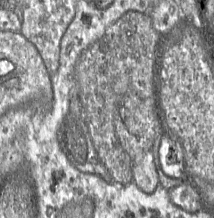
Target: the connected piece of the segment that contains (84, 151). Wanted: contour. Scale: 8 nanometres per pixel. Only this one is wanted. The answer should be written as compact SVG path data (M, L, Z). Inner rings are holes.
M83 107L82 112L66 115L60 125L58 139L66 157L78 170L96 175L106 182L113 182L94 148Z

